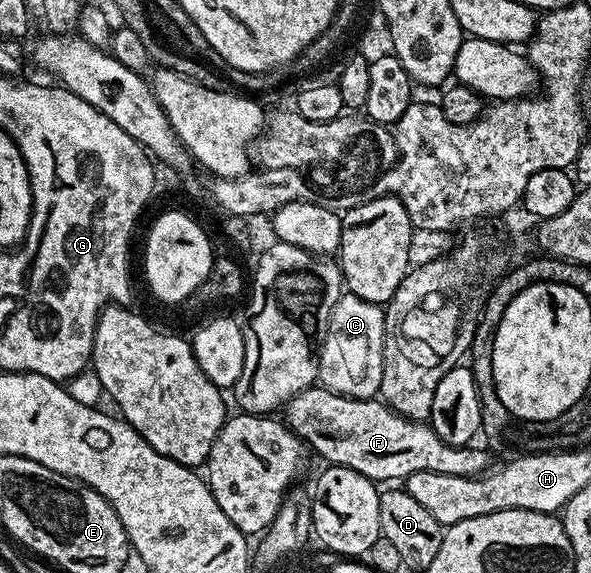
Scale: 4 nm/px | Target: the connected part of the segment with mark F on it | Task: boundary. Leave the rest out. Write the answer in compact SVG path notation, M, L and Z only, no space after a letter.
M313 385L283 404L283 411L282 419L286 426L311 450L313 447L325 459L323 461L325 464L349 467L373 481L381 481L380 479L403 481L410 473L423 471L446 473L454 477L470 477L483 475L493 466L491 457L482 448L476 447L477 445L466 447L446 445L446 441L442 441L442 437L438 437L438 433L434 433L434 429L427 422L402 417L376 397L351 399L345 395L336 395L325 387Z

